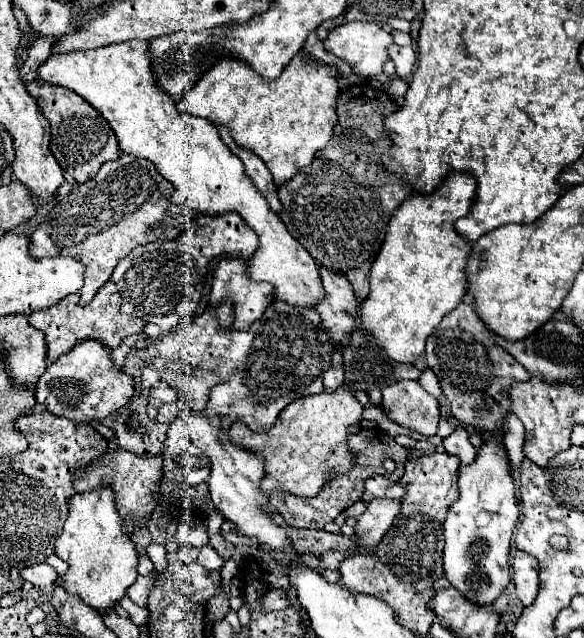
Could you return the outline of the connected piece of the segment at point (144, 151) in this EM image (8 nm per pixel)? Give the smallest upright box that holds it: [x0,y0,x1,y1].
[37,41,323,309]

